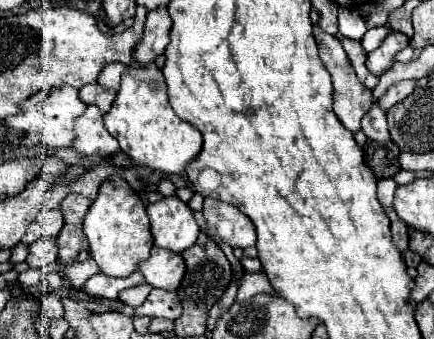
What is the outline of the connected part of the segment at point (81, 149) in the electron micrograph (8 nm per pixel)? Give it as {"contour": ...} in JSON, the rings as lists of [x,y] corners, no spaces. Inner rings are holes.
{"contour":[[[87,106],[85,114],[77,118],[75,132],[77,132],[77,138],[73,148],[79,154],[83,154],[89,162],[103,156],[111,156],[113,152],[119,150],[117,140],[103,126],[103,114],[95,106]]]}

